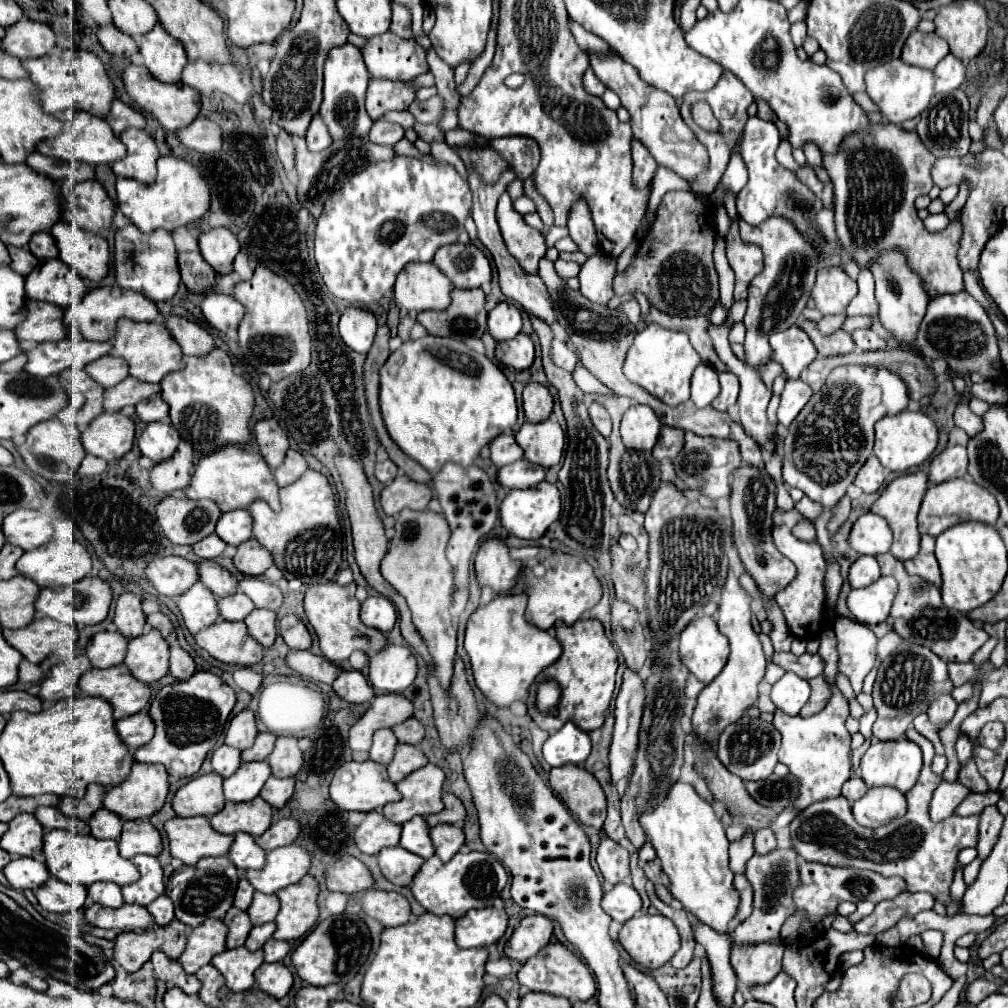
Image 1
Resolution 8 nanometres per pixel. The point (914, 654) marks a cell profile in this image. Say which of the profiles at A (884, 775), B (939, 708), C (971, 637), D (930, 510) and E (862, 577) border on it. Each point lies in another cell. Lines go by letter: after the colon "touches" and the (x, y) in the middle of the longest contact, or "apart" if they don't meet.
A: touches (890, 740)
B: touches (937, 697)
C: touches (927, 647)
D: apart
E: apart

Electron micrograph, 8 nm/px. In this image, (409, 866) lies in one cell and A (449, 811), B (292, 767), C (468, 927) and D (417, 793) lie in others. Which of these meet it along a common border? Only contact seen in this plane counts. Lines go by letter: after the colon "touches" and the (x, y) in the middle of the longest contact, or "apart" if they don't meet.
A: apart
B: apart
C: apart
D: apart

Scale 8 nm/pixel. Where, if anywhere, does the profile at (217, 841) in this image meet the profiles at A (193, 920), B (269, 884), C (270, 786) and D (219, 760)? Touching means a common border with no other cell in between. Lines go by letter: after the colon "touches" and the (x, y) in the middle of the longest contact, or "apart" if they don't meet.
A: touches (205, 857)
B: apart
C: apart
D: apart

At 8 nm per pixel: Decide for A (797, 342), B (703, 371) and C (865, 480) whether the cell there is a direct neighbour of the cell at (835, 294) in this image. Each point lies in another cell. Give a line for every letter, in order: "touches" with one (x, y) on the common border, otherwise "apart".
A: apart
B: apart
C: apart

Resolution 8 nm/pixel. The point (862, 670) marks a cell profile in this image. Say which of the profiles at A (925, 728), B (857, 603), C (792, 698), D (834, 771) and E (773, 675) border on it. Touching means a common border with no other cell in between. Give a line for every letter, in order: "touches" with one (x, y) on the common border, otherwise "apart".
A: apart
B: touches (857, 621)
C: apart
D: touches (836, 638)
E: apart

